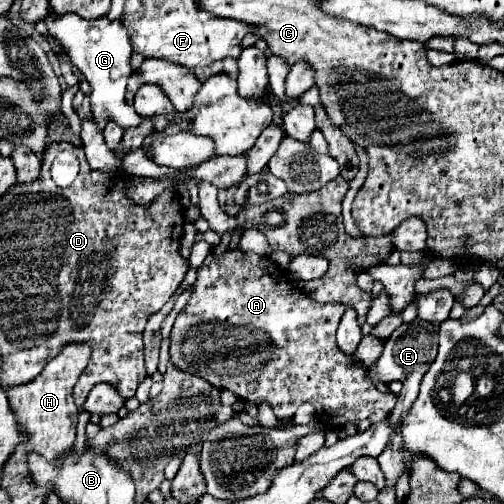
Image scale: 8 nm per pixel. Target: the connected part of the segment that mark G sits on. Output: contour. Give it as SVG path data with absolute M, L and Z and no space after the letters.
M65 14L61 18L47 16L45 24L51 30L51 34L67 48L71 64L77 66L77 70L91 84L91 112L97 128L103 132L109 120L117 122L121 128L135 128L137 124L141 124L141 116L125 100L127 80L133 72L129 66L133 48L127 28L119 20L109 22L107 16L99 20L85 20L75 14Z

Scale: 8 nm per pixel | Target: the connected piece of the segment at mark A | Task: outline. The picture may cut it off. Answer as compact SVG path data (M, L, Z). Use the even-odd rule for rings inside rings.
M239 248L229 250L229 252L221 254L221 256L213 256L213 252L209 252L209 256L205 258L205 262L203 262L203 264L199 266L199 270L197 270L197 280L195 280L195 284L193 284L191 298L189 298L187 306L183 308L183 314L195 316L195 320L199 320L199 322L195 322L195 324L205 324L205 328L209 328L209 332L213 332L213 356L209 356L209 352L205 352L205 340L189 340L189 328L193 328L193 322L191 322L191 324L187 322L187 326L185 326L185 324L181 324L181 322L177 320L175 326L173 326L173 330L171 330L171 364L173 364L177 370L193 372L193 374L201 376L203 380L207 380L207 382L213 384L215 388L231 390L237 398L241 398L241 400L245 400L245 402L249 402L249 404L259 406L259 404L267 402L267 404L273 408L275 416L277 416L279 420L283 420L283 422L289 422L289 420L293 418L295 410L299 408L299 404L303 404L303 402L311 402L311 404L315 406L317 422L319 422L321 426L325 426L325 428L339 428L339 426L343 426L343 424L359 424L361 420L369 420L371 424L375 424L375 422L379 422L379 420L385 420L385 418L391 414L397 396L395 396L395 394L385 394L385 392L381 392L381 390L367 378L367 368L357 366L357 364L353 362L353 358L347 356L347 354L343 354L343 352L337 348L337 344L335 344L335 330L337 330L337 326L339 326L339 322L341 322L341 316L343 316L343 312L345 312L345 306L341 306L341 304L337 304L337 302L317 304L315 300L309 300L309 296L305 296L301 290L297 290L297 288L295 288L287 278L283 278L283 276L289 276L289 274L287 274L285 270L281 270L269 256L259 256L259 254L255 254L255 252L241 252ZM251 382L257 382L255 392L249 390L249 384L251 384Z

